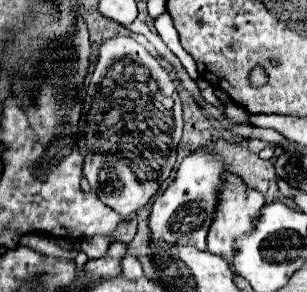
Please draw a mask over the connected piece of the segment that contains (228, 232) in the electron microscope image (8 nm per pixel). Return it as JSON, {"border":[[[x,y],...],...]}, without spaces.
{"border":[[[229,181],[225,183],[225,189],[221,189],[221,205],[217,207],[217,221],[213,221],[211,229],[209,229],[209,237],[207,237],[207,251],[213,251],[217,255],[223,255],[229,263],[233,259],[233,243],[247,235],[249,231],[253,231],[257,215],[261,211],[261,207],[265,205],[263,195],[255,189],[249,189],[245,183],[241,181]]]}

